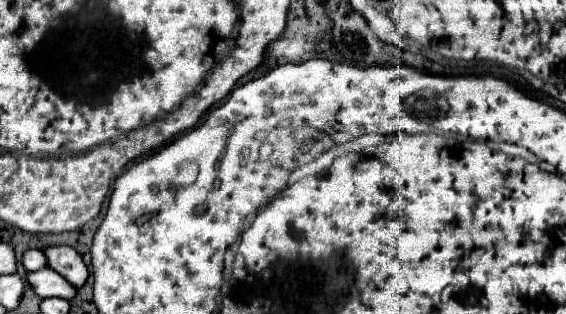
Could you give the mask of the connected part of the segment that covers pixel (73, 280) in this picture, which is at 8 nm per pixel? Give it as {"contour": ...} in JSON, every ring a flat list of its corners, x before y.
{"contour":[[67,245,47,247,45,255,47,255,49,267,59,275,63,275,73,287,81,287,87,281,87,275,89,275,87,267,81,255,73,247,67,247]]}

